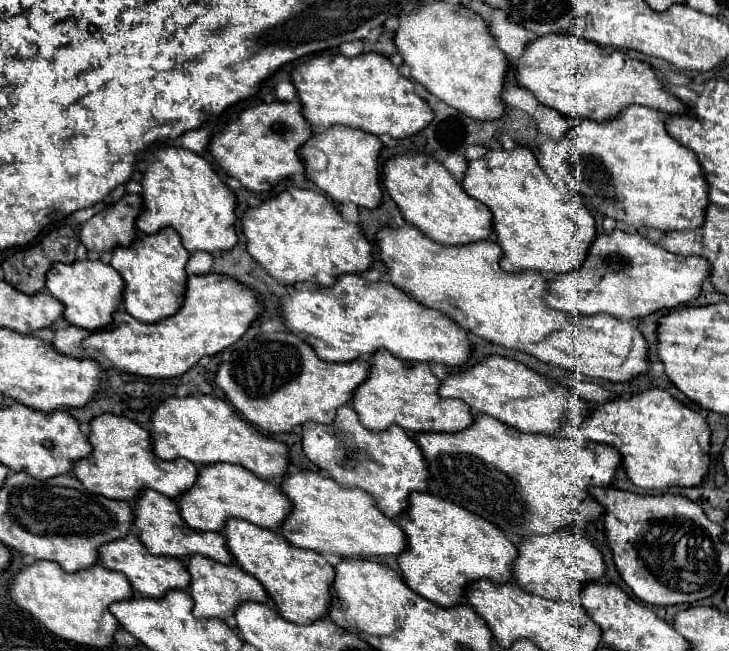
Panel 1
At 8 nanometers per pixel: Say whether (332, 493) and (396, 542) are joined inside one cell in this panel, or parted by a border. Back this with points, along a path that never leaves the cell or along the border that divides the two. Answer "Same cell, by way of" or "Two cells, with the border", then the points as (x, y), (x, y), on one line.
Same cell, by way of (374, 546)

